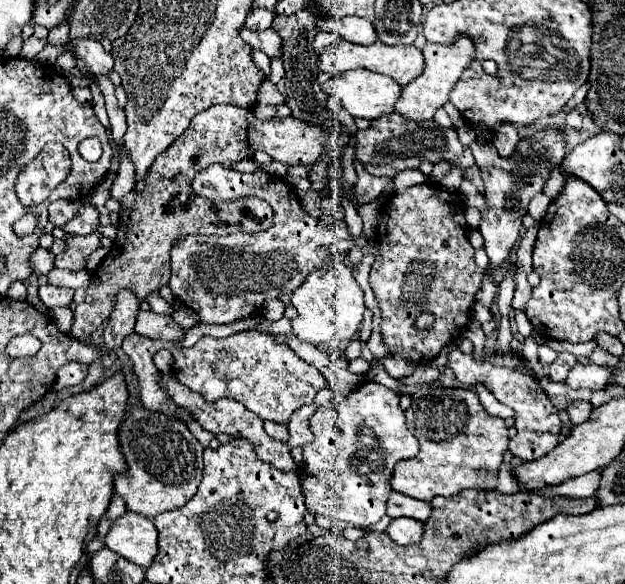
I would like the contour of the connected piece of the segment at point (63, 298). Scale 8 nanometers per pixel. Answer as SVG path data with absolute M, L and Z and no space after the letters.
M43 285L39 287L39 299L49 307L65 307L73 301L73 291L71 289L61 289L55 285Z

